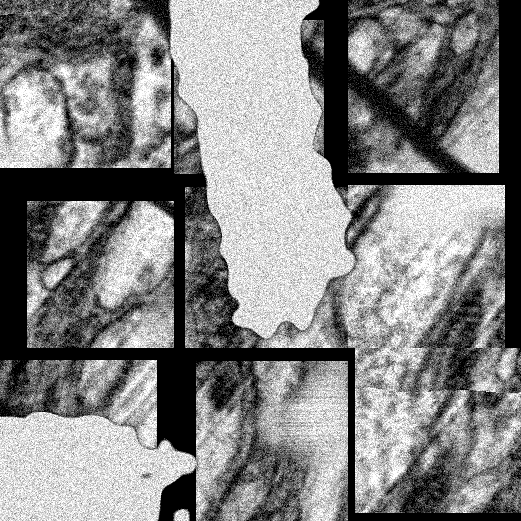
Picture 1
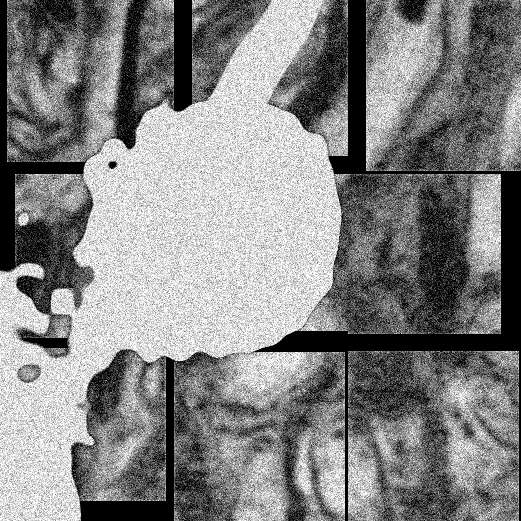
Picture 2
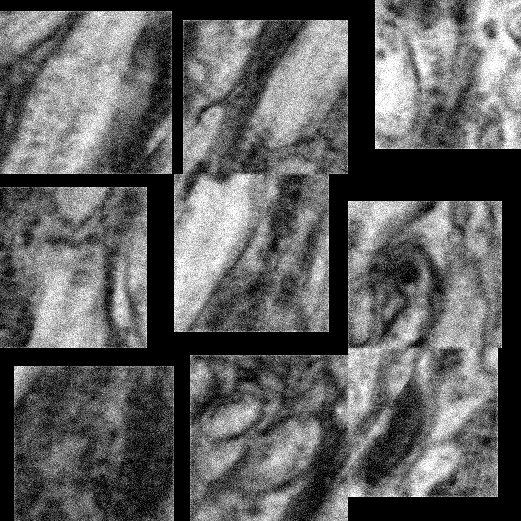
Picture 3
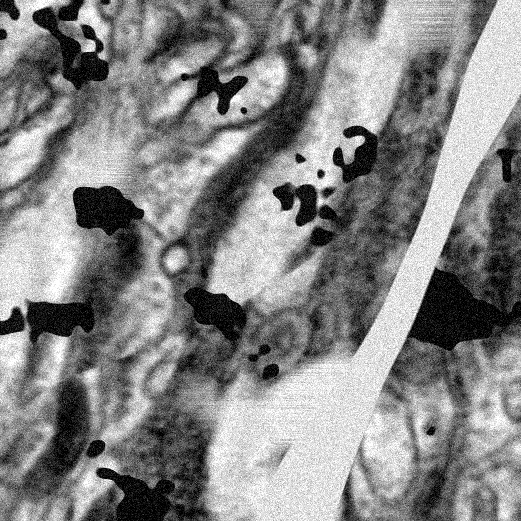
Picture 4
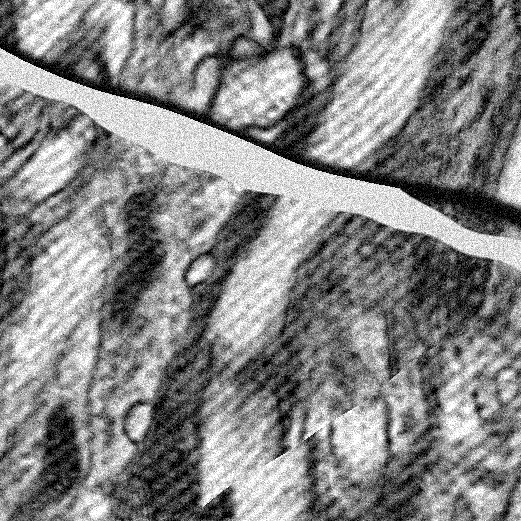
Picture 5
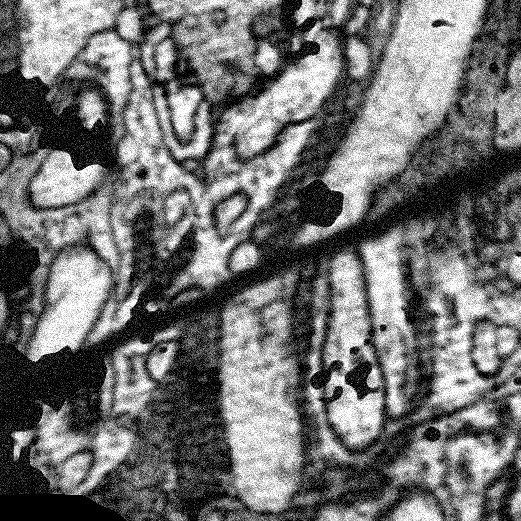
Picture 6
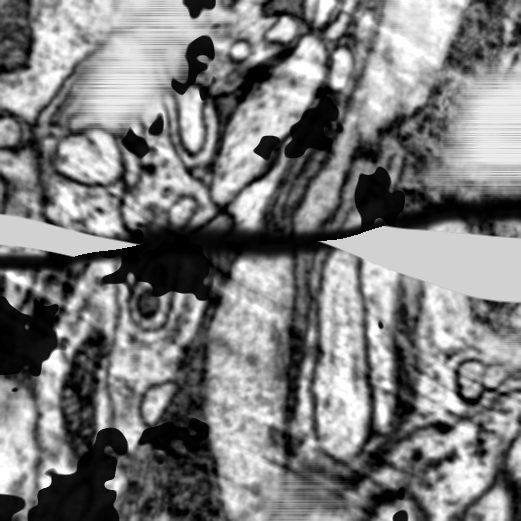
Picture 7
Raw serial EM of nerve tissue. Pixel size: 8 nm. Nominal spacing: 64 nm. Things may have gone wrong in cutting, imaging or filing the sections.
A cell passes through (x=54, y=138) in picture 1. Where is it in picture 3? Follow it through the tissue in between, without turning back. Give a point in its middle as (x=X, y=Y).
(x=389, y=85)

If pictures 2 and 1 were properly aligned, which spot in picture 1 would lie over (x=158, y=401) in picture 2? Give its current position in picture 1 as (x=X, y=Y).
(x=509, y=386)

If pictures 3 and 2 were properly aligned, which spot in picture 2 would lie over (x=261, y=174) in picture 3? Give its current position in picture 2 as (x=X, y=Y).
(x=453, y=12)

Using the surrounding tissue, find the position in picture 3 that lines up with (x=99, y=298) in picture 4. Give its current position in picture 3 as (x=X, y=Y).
(x=125, y=145)

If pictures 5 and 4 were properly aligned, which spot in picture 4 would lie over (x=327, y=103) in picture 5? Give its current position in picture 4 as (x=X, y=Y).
(x=317, y=96)

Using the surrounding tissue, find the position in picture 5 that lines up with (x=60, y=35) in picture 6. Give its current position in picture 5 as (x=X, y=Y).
(x=57, y=20)

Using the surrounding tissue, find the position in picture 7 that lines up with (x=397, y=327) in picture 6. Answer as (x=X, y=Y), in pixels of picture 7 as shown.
(x=388, y=366)

